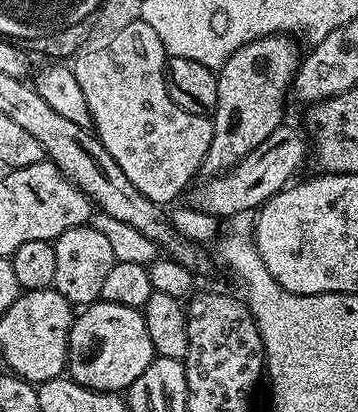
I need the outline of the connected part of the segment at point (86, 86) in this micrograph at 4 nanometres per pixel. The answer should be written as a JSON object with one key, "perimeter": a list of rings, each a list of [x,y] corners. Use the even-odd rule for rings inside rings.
{"perimeter":[[[140,18],[129,22],[129,26],[116,28],[113,38],[100,43],[100,45],[100,48],[92,47],[90,50],[76,55],[73,60],[77,83],[80,84],[81,90],[85,94],[85,102],[89,102],[94,135],[103,143],[105,150],[113,156],[113,162],[117,162],[117,166],[121,166],[121,170],[125,170],[125,178],[129,178],[129,182],[133,182],[133,186],[137,186],[137,190],[141,190],[141,194],[145,194],[145,198],[149,198],[153,203],[160,206],[170,205],[175,202],[170,202],[170,200],[177,199],[186,190],[187,183],[195,175],[200,175],[205,154],[209,154],[209,142],[213,142],[212,117],[210,115],[189,114],[189,110],[181,110],[181,106],[177,106],[177,102],[173,102],[173,98],[169,98],[169,90],[167,89],[167,62],[169,57],[161,38],[157,38],[157,30],[153,30],[153,26],[149,26],[149,22]]]}

